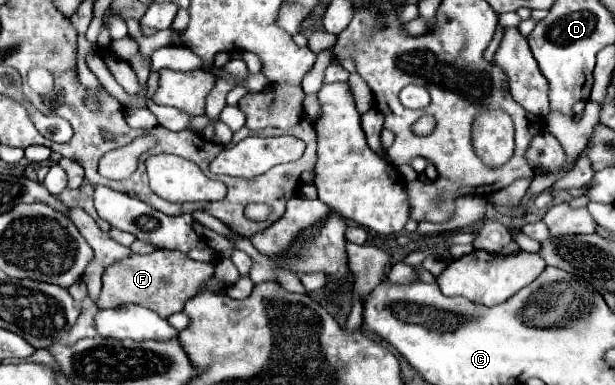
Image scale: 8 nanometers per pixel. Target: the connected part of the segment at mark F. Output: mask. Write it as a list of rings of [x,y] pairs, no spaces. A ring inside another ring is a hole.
[[[156,249],[150,255],[130,255],[114,265],[110,265],[102,275],[102,293],[98,303],[112,303],[104,307],[118,307],[126,303],[136,303],[146,309],[152,309],[162,319],[182,311],[184,301],[194,297],[204,281],[214,275],[214,263],[192,261],[180,251]]]

